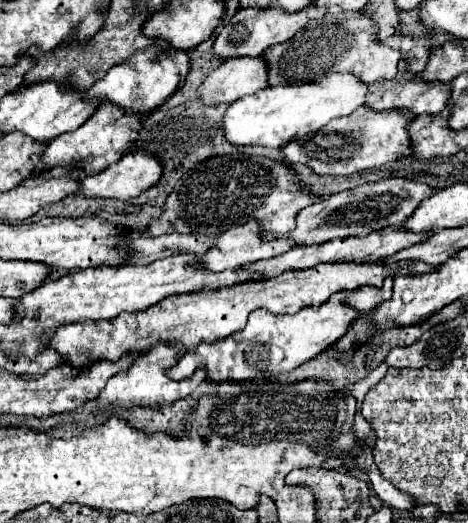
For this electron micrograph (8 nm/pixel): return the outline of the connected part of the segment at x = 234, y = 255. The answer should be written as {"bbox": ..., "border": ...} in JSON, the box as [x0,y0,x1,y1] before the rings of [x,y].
{"bbox":[199,222,297,272],"border":[[[245,222],[239,226],[229,228],[227,232],[219,234],[217,244],[203,256],[199,256],[201,264],[205,264],[211,272],[223,272],[227,268],[243,268],[253,264],[255,260],[273,258],[297,244],[291,244],[287,238],[263,240],[263,232],[259,222]]]}

